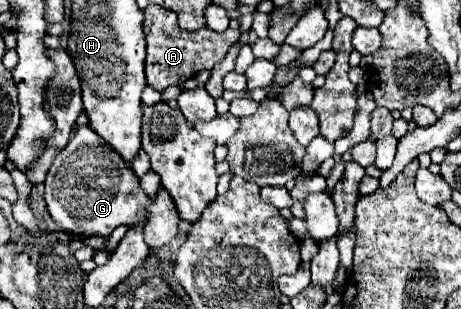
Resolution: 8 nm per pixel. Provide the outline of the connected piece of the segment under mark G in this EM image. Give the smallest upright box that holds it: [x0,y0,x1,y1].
[44,126,180,248]

